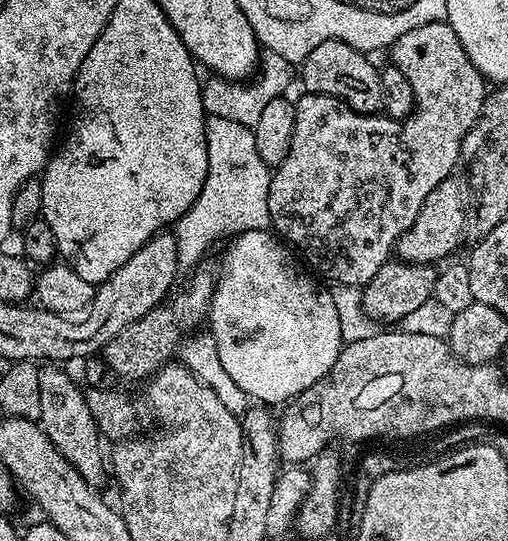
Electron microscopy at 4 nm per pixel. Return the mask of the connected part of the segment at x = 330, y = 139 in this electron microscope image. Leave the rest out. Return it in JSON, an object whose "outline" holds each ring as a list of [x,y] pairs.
{"outline":[[[444,20],[430,22],[426,26],[414,26],[414,30],[406,30],[406,34],[402,34],[402,38],[398,38],[392,43],[390,55],[392,55],[390,56],[391,63],[395,64],[398,70],[402,70],[402,74],[406,74],[406,78],[410,78],[410,82],[414,86],[415,107],[405,120],[390,119],[383,114],[356,112],[348,105],[341,105],[338,99],[303,93],[295,101],[294,134],[291,136],[290,154],[286,154],[284,161],[271,173],[269,182],[271,227],[299,253],[302,260],[302,255],[304,255],[305,261],[303,260],[303,263],[317,277],[325,276],[333,285],[353,284],[363,286],[370,282],[370,278],[374,278],[374,274],[378,274],[378,270],[382,270],[382,266],[387,264],[393,255],[400,236],[406,234],[406,230],[410,230],[410,226],[414,226],[414,218],[418,218],[430,190],[434,190],[434,186],[438,186],[438,182],[449,179],[453,175],[452,171],[458,168],[462,160],[460,154],[462,142],[466,138],[470,126],[474,126],[474,122],[478,122],[478,114],[482,114],[482,106],[486,95],[485,78],[476,69],[474,62],[470,62],[466,50],[462,50],[462,42],[458,42],[458,34],[454,34],[452,27]]]}

